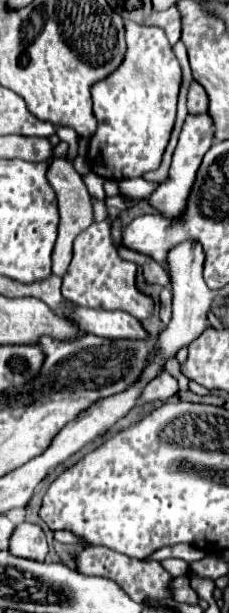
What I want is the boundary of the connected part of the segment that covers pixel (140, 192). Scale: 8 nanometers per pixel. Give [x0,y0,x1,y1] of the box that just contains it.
[119,178,157,200]

